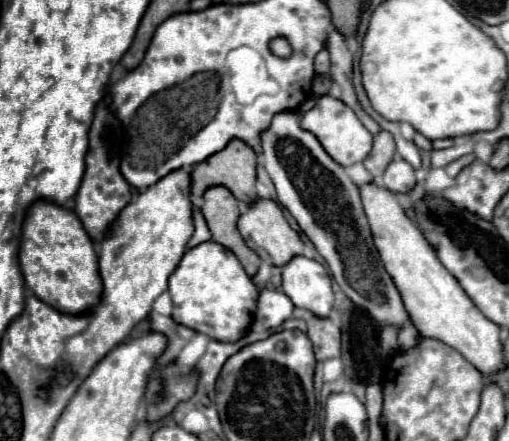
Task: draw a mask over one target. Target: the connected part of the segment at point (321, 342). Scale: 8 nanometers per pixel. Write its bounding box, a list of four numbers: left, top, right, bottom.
[308,317,340,361]

